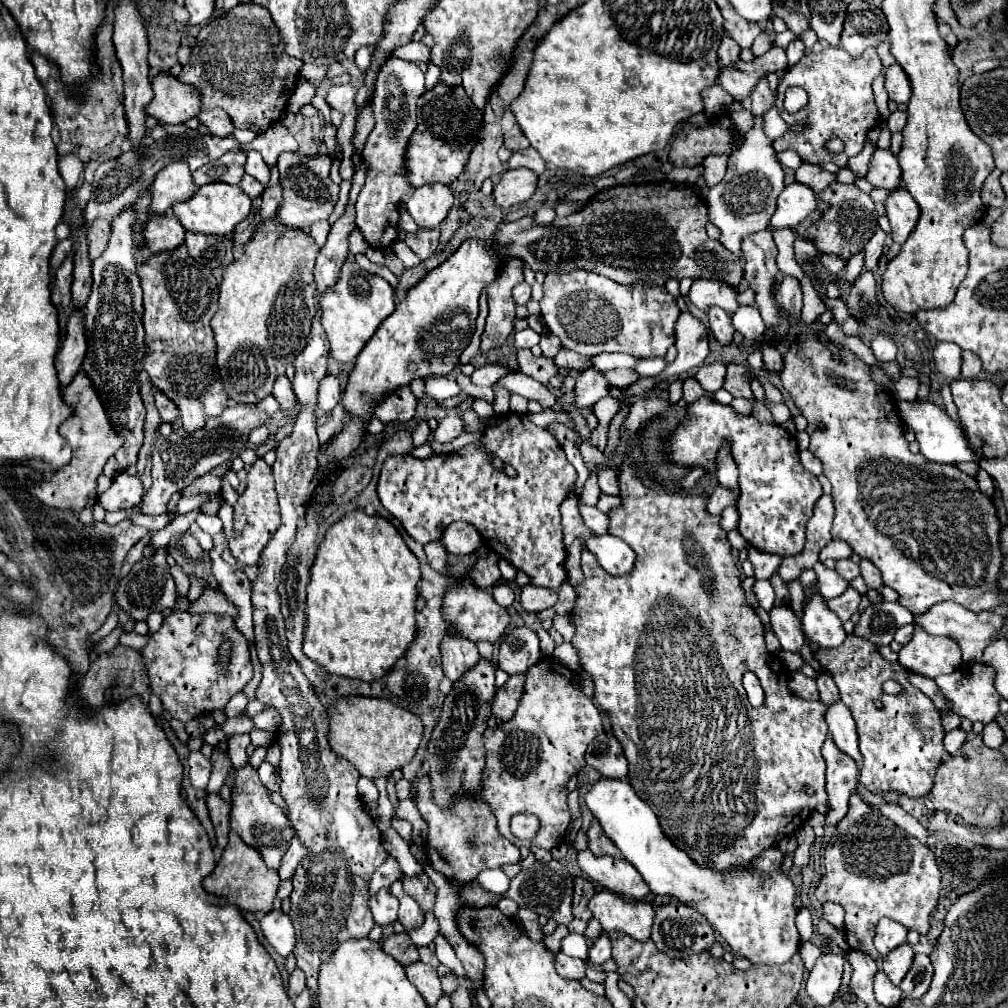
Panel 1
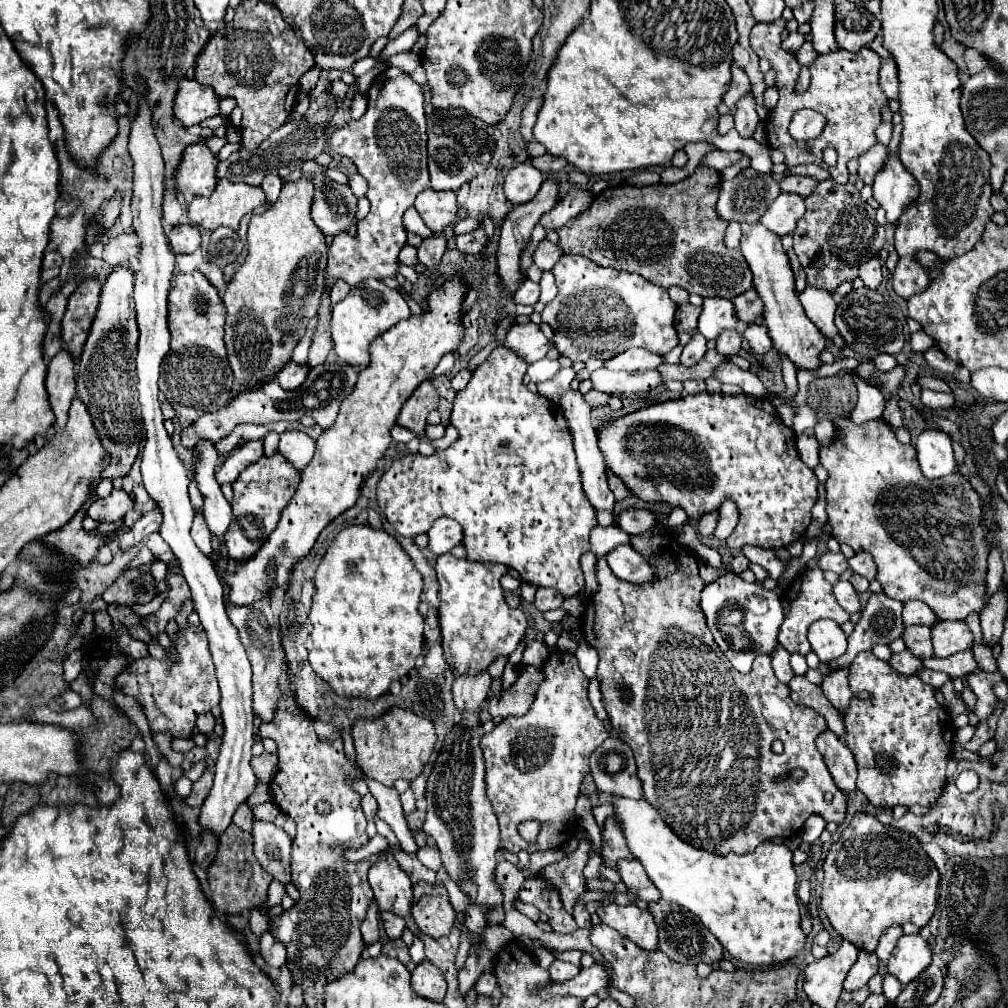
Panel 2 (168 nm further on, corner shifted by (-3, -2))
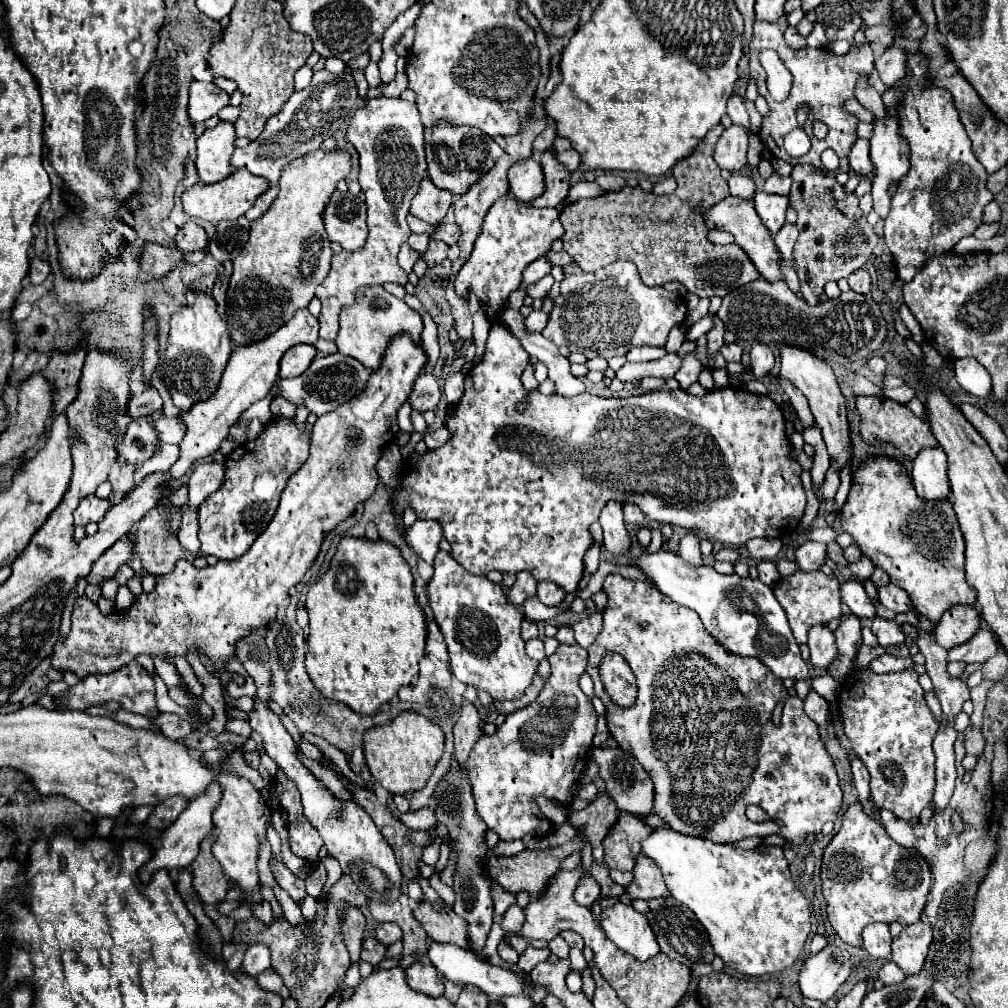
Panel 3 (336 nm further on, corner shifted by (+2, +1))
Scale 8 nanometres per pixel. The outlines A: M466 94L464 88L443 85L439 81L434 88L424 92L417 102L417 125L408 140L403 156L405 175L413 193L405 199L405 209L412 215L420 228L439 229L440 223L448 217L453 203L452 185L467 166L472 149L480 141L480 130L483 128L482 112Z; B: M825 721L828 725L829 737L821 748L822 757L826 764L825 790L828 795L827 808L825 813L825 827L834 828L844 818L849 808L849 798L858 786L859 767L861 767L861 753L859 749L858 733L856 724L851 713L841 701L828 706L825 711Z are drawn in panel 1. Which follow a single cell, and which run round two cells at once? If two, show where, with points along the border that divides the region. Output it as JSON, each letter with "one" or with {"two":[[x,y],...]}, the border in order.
{"A":{"two":[[448,185],[434,182],[419,185],[413,189]]},"B":{"two":[[830,735],[834,744],[843,753],[851,757],[858,767]]}}

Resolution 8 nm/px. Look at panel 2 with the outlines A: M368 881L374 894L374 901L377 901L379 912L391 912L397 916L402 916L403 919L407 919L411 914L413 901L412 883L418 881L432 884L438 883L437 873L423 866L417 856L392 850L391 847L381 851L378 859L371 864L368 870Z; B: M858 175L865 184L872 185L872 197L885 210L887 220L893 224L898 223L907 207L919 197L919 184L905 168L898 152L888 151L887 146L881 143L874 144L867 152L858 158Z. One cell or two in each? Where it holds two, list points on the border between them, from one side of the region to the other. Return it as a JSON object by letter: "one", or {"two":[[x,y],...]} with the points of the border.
{"A":{"two":[[392,850],[392,854],[399,867],[412,882]]},"B":{"two":[[888,151],[885,161],[874,176],[872,184]]}}

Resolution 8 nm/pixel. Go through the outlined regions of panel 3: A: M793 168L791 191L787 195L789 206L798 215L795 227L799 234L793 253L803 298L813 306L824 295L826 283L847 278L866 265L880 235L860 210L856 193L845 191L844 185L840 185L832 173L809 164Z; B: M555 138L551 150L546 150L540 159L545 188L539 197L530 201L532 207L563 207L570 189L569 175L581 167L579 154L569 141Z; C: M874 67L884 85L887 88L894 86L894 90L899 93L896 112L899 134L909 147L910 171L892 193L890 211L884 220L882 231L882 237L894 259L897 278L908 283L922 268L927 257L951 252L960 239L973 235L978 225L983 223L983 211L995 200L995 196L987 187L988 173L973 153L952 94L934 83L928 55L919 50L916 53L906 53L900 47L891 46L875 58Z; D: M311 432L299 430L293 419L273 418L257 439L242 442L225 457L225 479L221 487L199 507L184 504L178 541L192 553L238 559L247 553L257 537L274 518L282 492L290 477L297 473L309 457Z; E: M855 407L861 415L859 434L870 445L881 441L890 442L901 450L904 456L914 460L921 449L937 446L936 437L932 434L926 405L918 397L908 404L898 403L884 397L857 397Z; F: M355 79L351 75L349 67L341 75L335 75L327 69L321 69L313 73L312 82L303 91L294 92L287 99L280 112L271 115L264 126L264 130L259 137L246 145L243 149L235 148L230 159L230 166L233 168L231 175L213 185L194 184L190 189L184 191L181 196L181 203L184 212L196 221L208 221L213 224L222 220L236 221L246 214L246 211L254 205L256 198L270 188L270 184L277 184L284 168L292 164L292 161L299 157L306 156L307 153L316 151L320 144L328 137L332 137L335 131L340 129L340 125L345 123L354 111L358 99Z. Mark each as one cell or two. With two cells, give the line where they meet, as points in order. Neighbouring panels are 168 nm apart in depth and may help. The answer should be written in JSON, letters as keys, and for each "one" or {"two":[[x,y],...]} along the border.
{"A":"one","B":{"two":[[551,150],[553,156],[570,172]]},"C":{"two":[[906,53],[904,74],[892,85]]},"D":{"two":[[199,507],[197,536],[200,544],[200,554]]},"E":{"two":[[907,404],[906,406],[916,416],[927,422]]},"F":{"two":[[233,170],[244,168],[255,175],[263,176],[271,183]]}}

